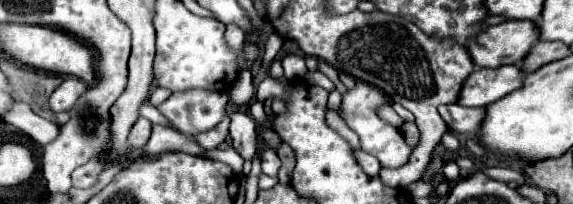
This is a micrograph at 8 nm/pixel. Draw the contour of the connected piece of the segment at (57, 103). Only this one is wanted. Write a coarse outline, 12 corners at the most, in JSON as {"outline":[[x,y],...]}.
{"outline":[[68,77],[50,95],[54,113],[70,111],[86,83]]}

